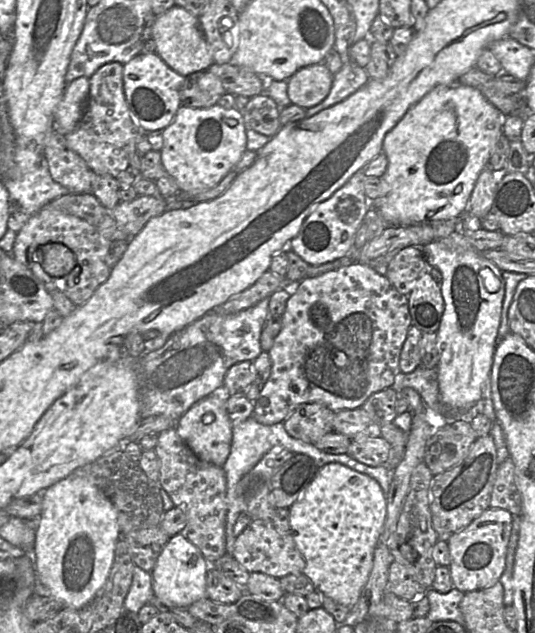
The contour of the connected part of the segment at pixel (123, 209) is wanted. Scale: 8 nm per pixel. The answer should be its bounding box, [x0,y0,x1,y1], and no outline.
[111,195,167,237]

